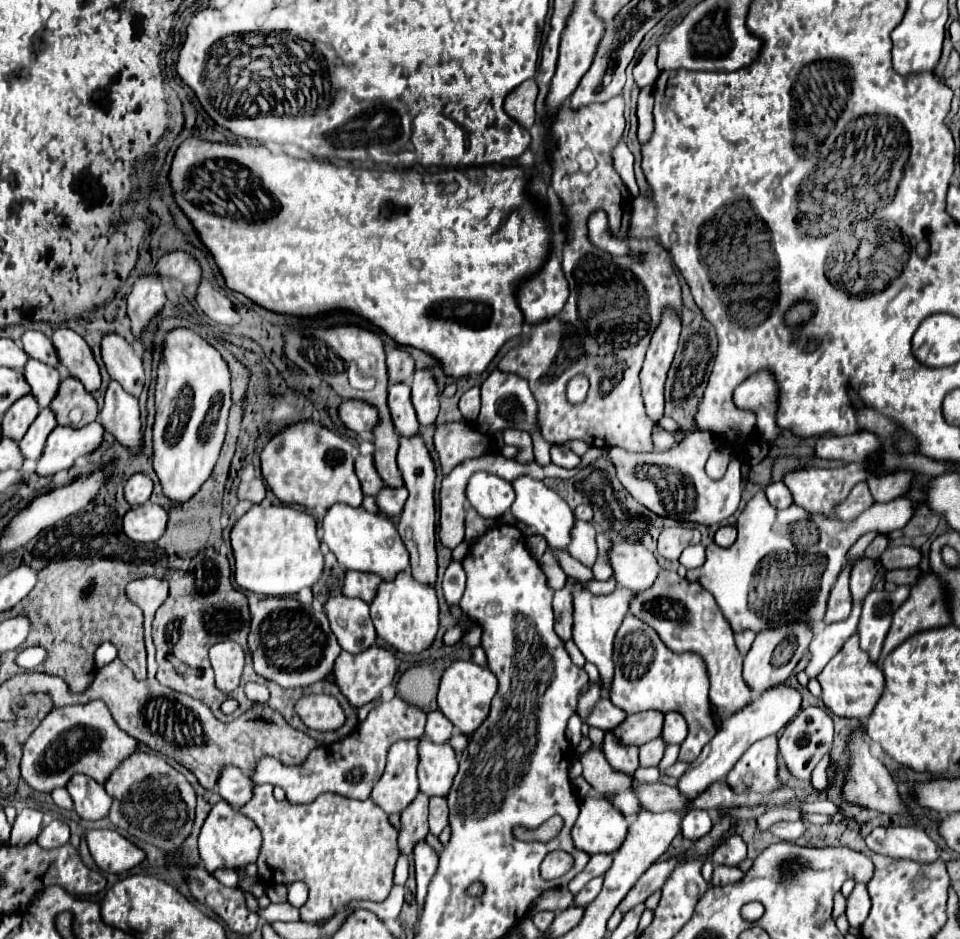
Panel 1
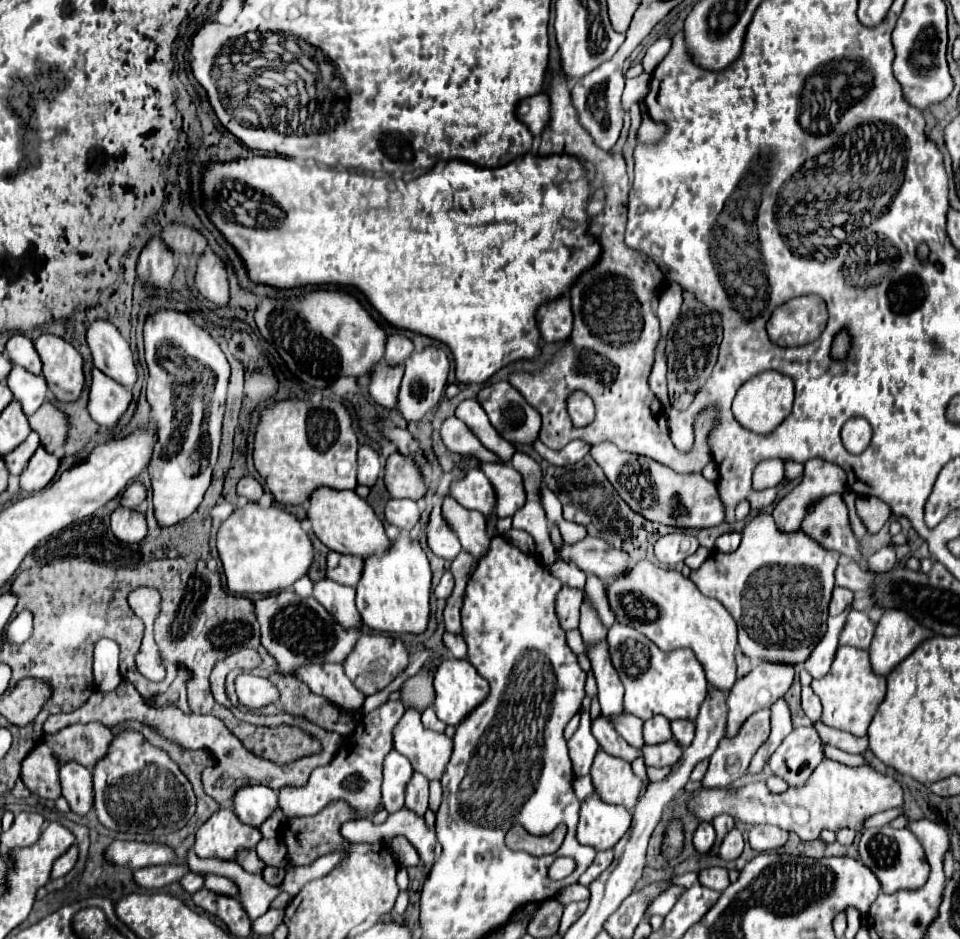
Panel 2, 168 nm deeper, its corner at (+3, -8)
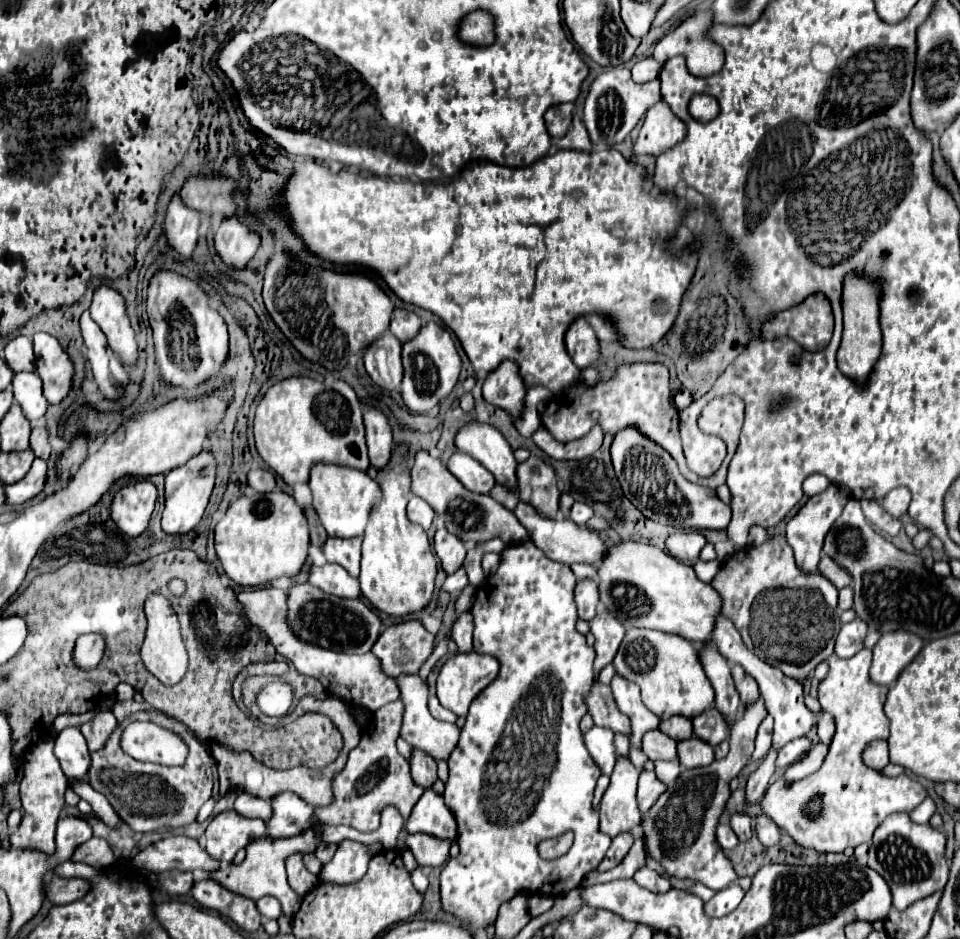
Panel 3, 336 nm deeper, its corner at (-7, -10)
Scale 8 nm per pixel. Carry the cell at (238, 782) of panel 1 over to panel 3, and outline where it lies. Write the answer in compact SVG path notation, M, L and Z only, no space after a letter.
M296 793L276 795L276 799L272 799L272 807L274 815L268 821L268 833L272 837L302 835L304 831L316 825L314 807L310 807Z

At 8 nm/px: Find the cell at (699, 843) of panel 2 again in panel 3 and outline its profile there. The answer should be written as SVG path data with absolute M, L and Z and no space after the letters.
M720 823L716 835L718 835L720 847L726 849L726 851L728 851L728 849L734 849L734 847L738 845L738 835L732 831L732 827L730 827L728 823Z

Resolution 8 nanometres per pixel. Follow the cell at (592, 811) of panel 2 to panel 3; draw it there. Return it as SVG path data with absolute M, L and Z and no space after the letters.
M618 757L614 773L610 775L610 785L598 807L600 829L608 837L616 837L620 831L632 831L640 825L640 811L636 803L640 771L630 763L630 759Z

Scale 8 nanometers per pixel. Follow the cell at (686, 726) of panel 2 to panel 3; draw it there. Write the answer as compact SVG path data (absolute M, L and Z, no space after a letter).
M708 709L692 719L694 735L700 739L708 739L714 747L722 743L730 733L730 723L726 723L724 715L718 709Z

